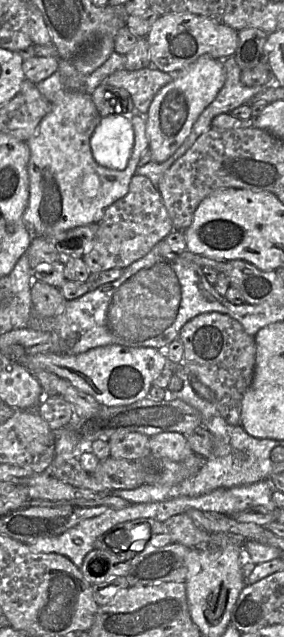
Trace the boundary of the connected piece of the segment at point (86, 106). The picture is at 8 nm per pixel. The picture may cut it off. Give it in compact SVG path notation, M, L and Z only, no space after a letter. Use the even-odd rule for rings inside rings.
M67 89L56 94L50 112L42 119L33 135L26 141L30 149L28 163L29 201L23 219L31 234L36 236L56 235L74 227L98 223L103 218L105 210L127 194L130 181L136 174L141 155L149 147L149 144L144 119L133 115L131 112L124 117L130 120L134 129L132 154L124 170L110 169L98 164L92 155L90 138L102 117L93 103L91 95L86 92ZM89 173L96 174L100 181L100 193L94 198L87 197L82 191L82 180Z

